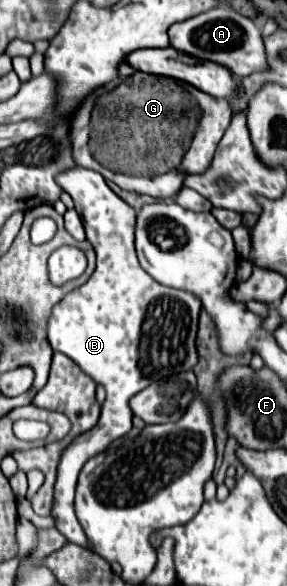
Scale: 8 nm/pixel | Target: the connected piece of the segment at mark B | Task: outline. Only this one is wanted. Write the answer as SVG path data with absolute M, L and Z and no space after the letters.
M80 167L80 169L70 169L68 173L60 175L58 181L60 181L60 187L72 195L76 203L76 211L84 223L84 229L88 231L88 241L92 243L96 251L96 271L82 287L70 291L60 303L54 305L48 317L48 323L46 323L46 335L54 351L60 351L66 357L70 357L88 377L94 379L94 383L104 385L106 401L102 405L102 415L100 415L98 425L90 429L88 433L82 433L80 437L76 437L76 441L72 441L72 445L64 451L60 459L60 469L58 469L58 479L56 479L56 509L52 511L52 517L56 519L56 529L64 533L68 541L84 549L90 549L92 545L74 515L74 489L76 489L78 473L90 457L94 457L96 453L102 453L112 441L130 433L132 429L130 399L136 393L140 393L148 385L168 375L194 369L194 365L198 363L196 327L198 327L198 313L200 313L202 303L188 291L164 287L162 283L154 281L148 273L144 273L144 269L140 269L140 263L134 251L134 237L132 237L132 229L136 223L136 211L108 187L108 183L104 181L100 173Z

